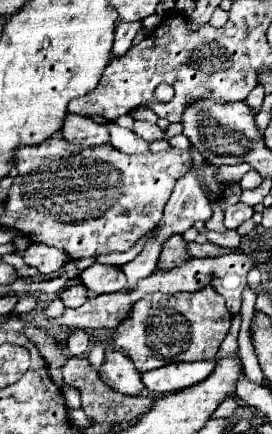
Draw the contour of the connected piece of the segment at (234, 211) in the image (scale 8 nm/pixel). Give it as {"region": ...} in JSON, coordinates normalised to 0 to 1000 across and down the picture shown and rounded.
{"region":[[[857,470],[827,479],[827,525],[871,525],[879,516],[893,516],[901,507],[915,507],[930,498],[930,479],[908,470]]]}

